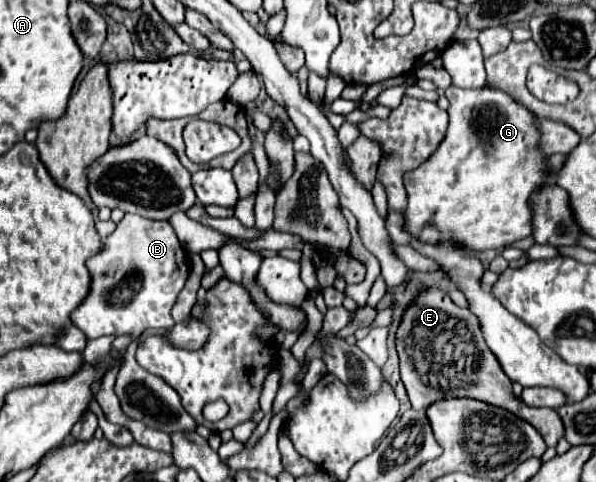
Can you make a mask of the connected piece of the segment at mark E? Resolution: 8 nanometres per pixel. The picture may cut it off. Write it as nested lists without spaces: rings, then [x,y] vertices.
[[[429,286],[417,292],[415,300],[401,316],[395,340],[401,380],[415,410],[425,410],[425,406],[429,406],[429,402],[437,402],[437,398],[477,398],[505,408],[533,424],[551,448],[555,448],[559,438],[563,438],[565,428],[561,426],[557,410],[527,406],[513,394],[509,378],[501,370],[497,358],[489,354],[485,340],[481,338],[477,318],[473,318],[467,308],[455,306],[443,290]]]

